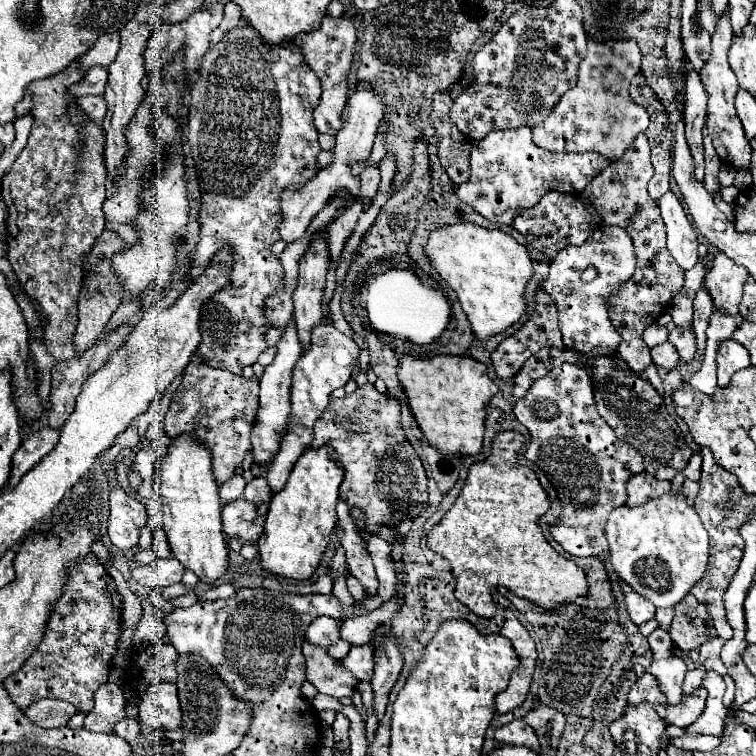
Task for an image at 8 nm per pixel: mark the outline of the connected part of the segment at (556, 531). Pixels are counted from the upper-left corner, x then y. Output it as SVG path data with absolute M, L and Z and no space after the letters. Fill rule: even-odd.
M561 364L553 368L545 378L533 382L529 392L521 400L517 400L513 412L531 434L531 444L525 452L525 458L537 464L547 474L549 482L553 484L561 500L563 514L559 522L549 526L551 536L571 556L599 556L601 560L605 560L609 556L609 546L603 534L607 516L613 508L625 504L627 500L625 482L633 474L643 472L643 458L633 446L621 442L617 434L613 434L613 428L607 426L607 422L597 414L593 396L593 368L573 364Z

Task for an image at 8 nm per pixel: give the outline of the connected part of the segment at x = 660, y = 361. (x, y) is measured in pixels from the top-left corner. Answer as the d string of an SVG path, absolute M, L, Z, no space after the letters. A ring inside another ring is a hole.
M663 342L655 348L651 348L651 358L657 366L663 366L663 368L677 368L681 364L679 354L671 342Z

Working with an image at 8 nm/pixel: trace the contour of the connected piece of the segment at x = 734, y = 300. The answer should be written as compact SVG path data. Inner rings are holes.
M717 252L711 270L705 274L705 288L713 298L713 308L721 314L737 316L747 276L749 272L743 266L737 266L731 258Z

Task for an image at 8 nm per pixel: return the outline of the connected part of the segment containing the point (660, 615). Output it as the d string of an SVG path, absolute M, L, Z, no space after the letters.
M657 608L655 612L655 620L659 622L661 628L669 628L671 626L671 618L673 618L673 608Z

